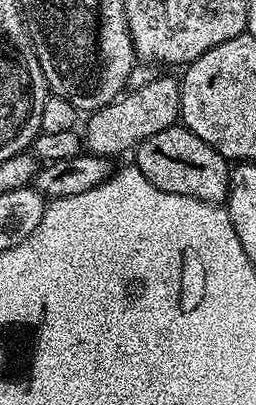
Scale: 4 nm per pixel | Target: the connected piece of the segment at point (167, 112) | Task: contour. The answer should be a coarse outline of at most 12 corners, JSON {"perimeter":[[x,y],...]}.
{"perimeter":[[159,76],[92,111],[90,154],[114,156],[178,125],[181,83]]}

